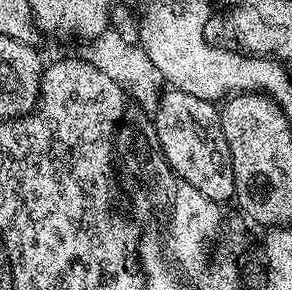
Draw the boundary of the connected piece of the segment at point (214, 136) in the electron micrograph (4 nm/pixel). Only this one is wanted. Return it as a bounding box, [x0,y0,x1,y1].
[154,88,235,204]

